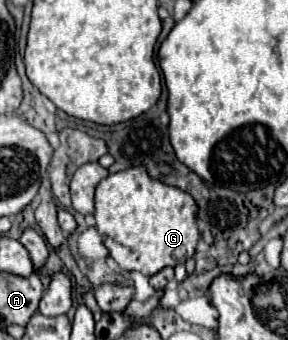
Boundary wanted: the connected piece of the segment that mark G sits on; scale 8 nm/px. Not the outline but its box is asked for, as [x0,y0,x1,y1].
[94,165,202,277]

